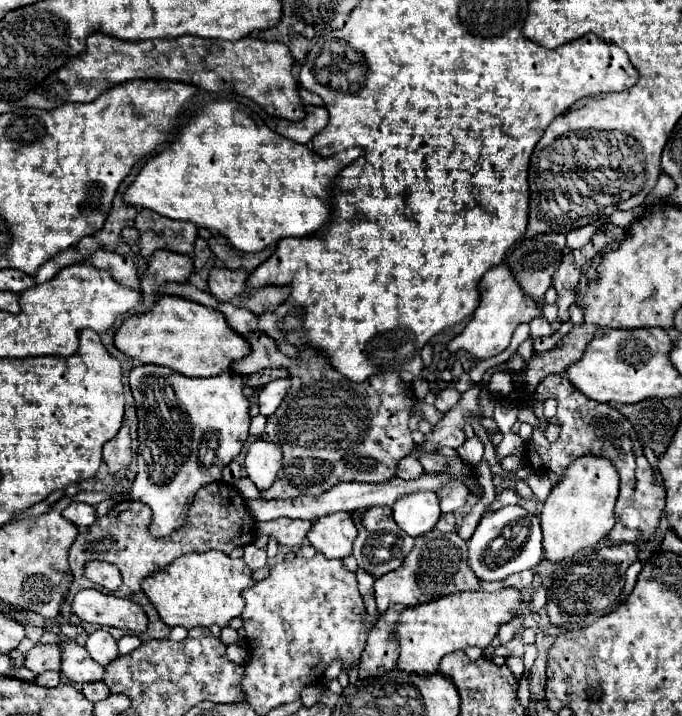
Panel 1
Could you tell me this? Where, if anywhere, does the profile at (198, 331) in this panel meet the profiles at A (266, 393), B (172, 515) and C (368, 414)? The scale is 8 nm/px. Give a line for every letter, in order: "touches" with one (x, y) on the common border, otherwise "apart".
A: apart
B: touches (182, 373)
C: touches (226, 323)

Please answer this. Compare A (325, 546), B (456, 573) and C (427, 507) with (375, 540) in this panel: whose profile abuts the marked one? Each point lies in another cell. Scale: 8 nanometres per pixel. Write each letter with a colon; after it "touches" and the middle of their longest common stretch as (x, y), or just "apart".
A: touches (354, 539)
B: touches (402, 562)
C: touches (400, 527)

